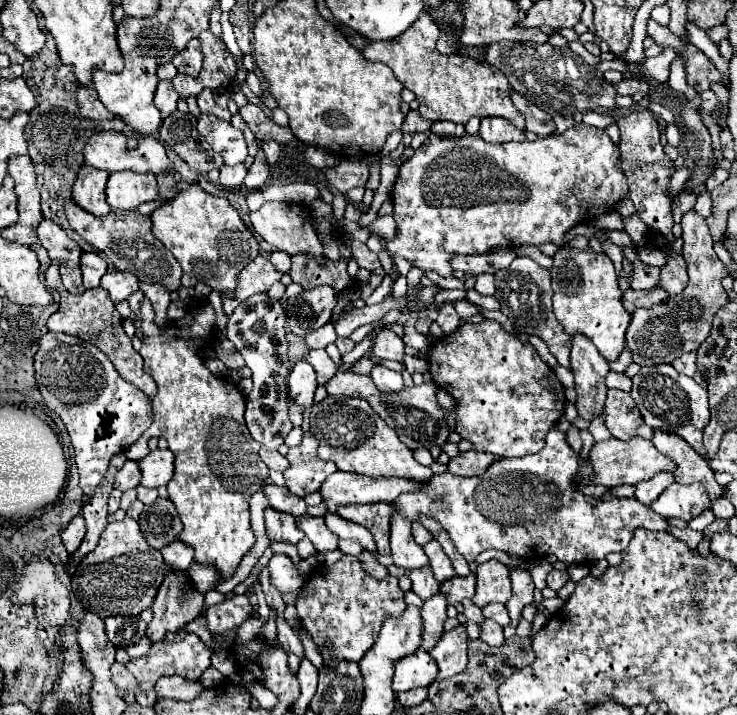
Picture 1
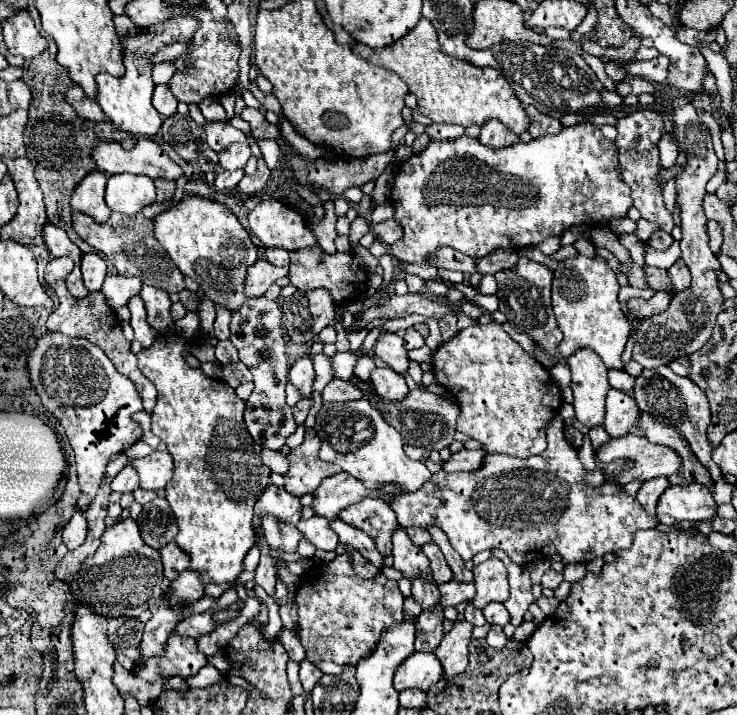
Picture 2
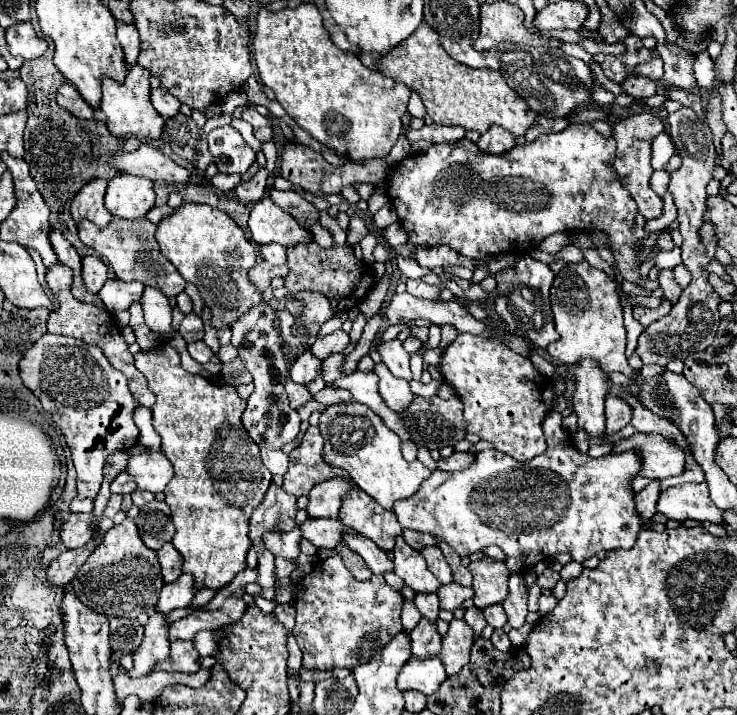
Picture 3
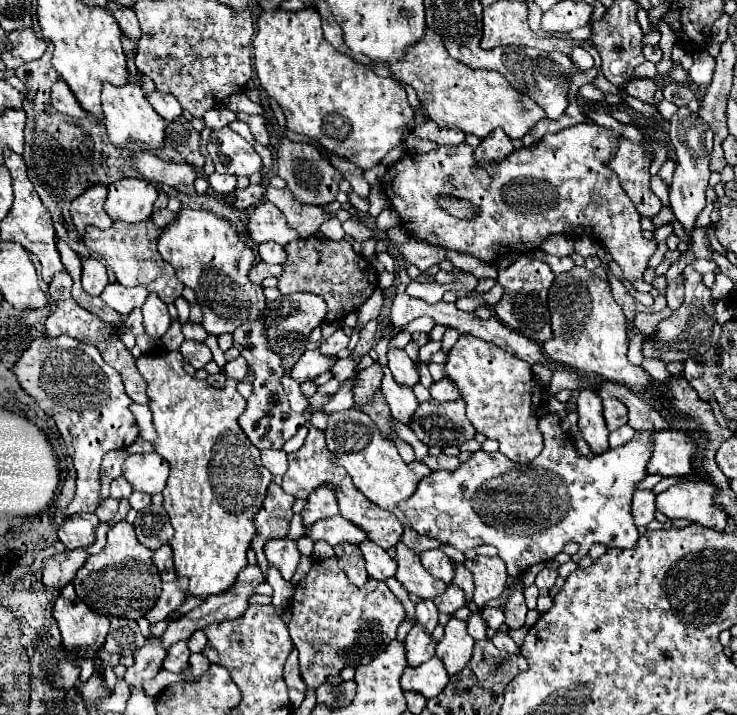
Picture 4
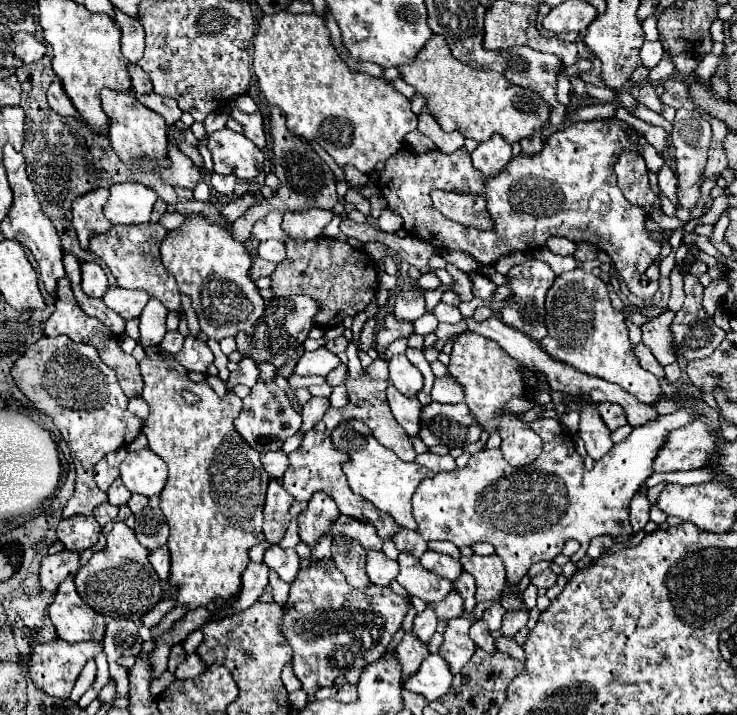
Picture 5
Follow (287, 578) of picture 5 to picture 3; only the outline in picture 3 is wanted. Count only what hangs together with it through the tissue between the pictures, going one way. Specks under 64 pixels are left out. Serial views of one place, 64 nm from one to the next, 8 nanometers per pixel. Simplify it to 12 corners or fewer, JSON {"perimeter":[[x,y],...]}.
{"perimeter":[[264,534],[264,546],[274,556],[296,564],[302,534]]}

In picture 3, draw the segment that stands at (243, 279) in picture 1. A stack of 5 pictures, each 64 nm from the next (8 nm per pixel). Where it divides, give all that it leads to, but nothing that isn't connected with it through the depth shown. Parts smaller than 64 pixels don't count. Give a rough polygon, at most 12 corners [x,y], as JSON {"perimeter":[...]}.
{"perimeter":[[260,260],[250,270],[250,282],[264,292],[270,280],[286,276],[286,266]]}

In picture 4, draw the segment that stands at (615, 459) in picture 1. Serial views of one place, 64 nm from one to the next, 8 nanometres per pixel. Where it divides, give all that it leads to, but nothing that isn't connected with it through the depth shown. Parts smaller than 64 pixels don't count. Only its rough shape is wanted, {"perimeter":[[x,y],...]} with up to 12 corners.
{"perimeter":[[684,428],[654,434],[648,474],[690,474],[698,444]]}

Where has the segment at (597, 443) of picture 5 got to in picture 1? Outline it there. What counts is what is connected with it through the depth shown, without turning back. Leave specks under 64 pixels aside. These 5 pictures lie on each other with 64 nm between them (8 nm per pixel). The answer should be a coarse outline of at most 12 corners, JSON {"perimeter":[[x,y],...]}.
{"perimeter":[[584,336],[572,338],[578,416],[604,412],[608,362]]}

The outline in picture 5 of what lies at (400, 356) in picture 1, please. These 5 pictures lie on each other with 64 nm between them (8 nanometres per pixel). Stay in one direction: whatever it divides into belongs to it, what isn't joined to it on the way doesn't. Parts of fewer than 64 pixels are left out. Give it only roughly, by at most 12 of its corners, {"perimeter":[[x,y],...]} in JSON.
{"perimeter":[[404,354],[390,360],[390,382],[408,398],[424,386]]}

